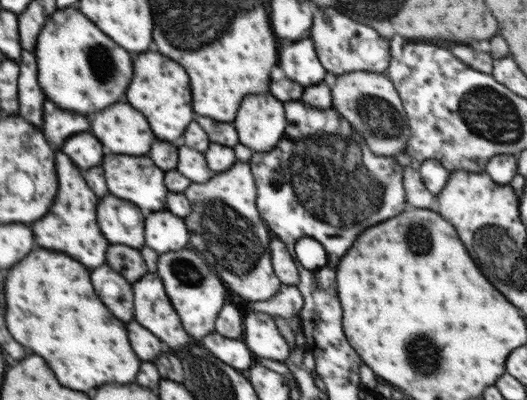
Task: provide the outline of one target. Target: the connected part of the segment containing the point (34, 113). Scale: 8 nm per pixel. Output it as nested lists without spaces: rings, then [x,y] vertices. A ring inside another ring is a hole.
[[[23,51],[19,64],[21,76],[23,76],[23,80],[18,80],[18,100],[23,100],[23,108],[18,110],[19,116],[27,116],[27,120],[31,120],[31,124],[41,128],[45,96],[37,84],[37,64],[35,64],[34,52]]]

